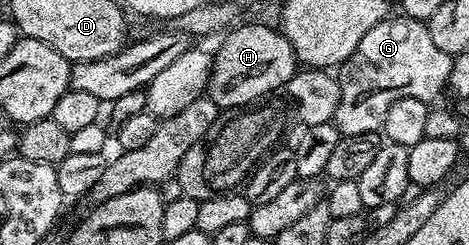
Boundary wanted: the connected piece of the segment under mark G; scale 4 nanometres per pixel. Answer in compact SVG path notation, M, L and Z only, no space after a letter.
M389 16L384 18L366 36L362 36L358 48L344 62L338 70L338 93L336 95L336 113L334 125L341 135L366 134L375 135L384 125L386 108L394 104L394 100L413 98L432 104L440 93L445 93L448 81L452 75L453 55L442 52L442 48L434 45L434 39L430 37L427 25L413 18L403 16Z

